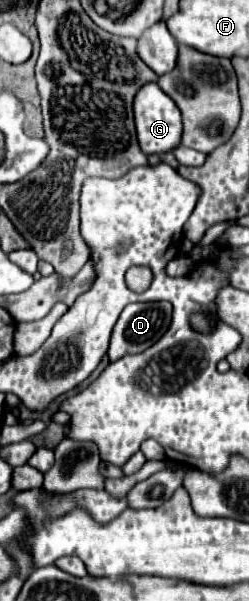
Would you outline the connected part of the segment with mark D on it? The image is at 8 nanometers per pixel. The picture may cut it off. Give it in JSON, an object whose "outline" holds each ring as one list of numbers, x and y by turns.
{"outline":[[165,301,131,303,119,315,111,343,109,359,115,361,127,353,141,353,163,337,171,323,171,307]]}

